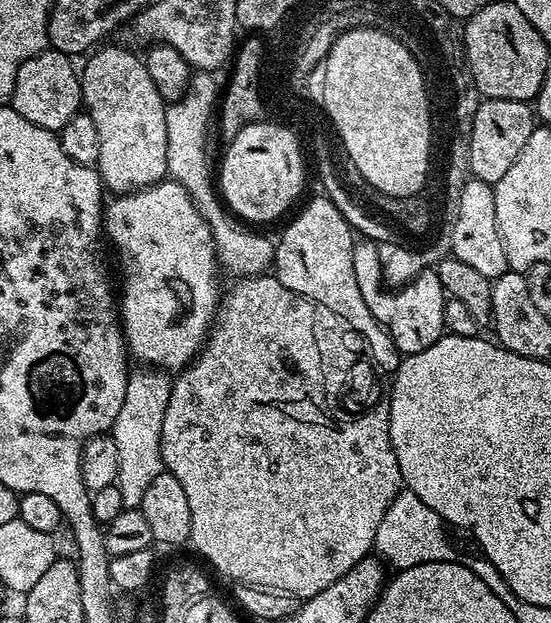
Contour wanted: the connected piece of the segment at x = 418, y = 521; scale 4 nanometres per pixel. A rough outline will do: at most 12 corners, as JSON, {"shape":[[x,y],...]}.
{"shape":[[405,490],[382,517],[379,558],[392,569],[451,560],[446,524]]}

